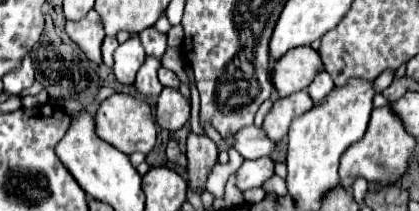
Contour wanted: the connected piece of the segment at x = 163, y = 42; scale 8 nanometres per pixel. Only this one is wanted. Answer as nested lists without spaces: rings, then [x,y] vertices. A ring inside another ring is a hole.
[[[149,27],[149,29],[141,31],[139,37],[141,37],[141,43],[143,43],[147,55],[163,57],[163,53],[167,49],[167,35],[165,33],[159,33],[155,27]]]

